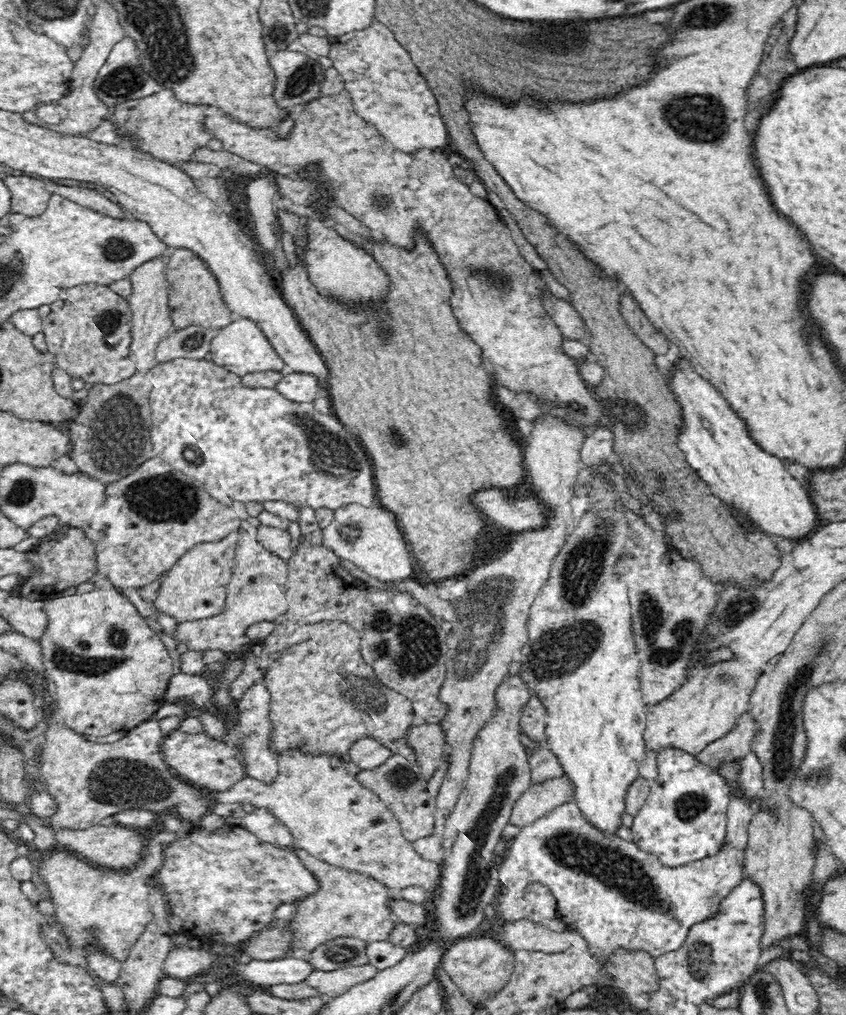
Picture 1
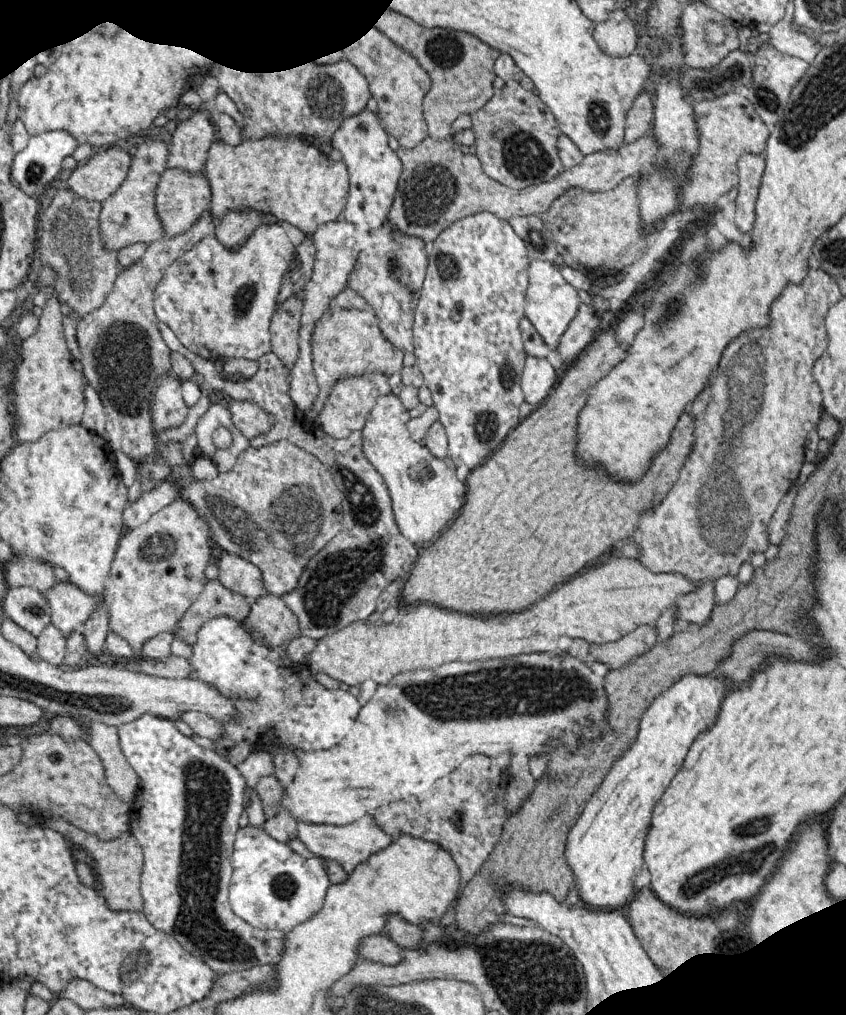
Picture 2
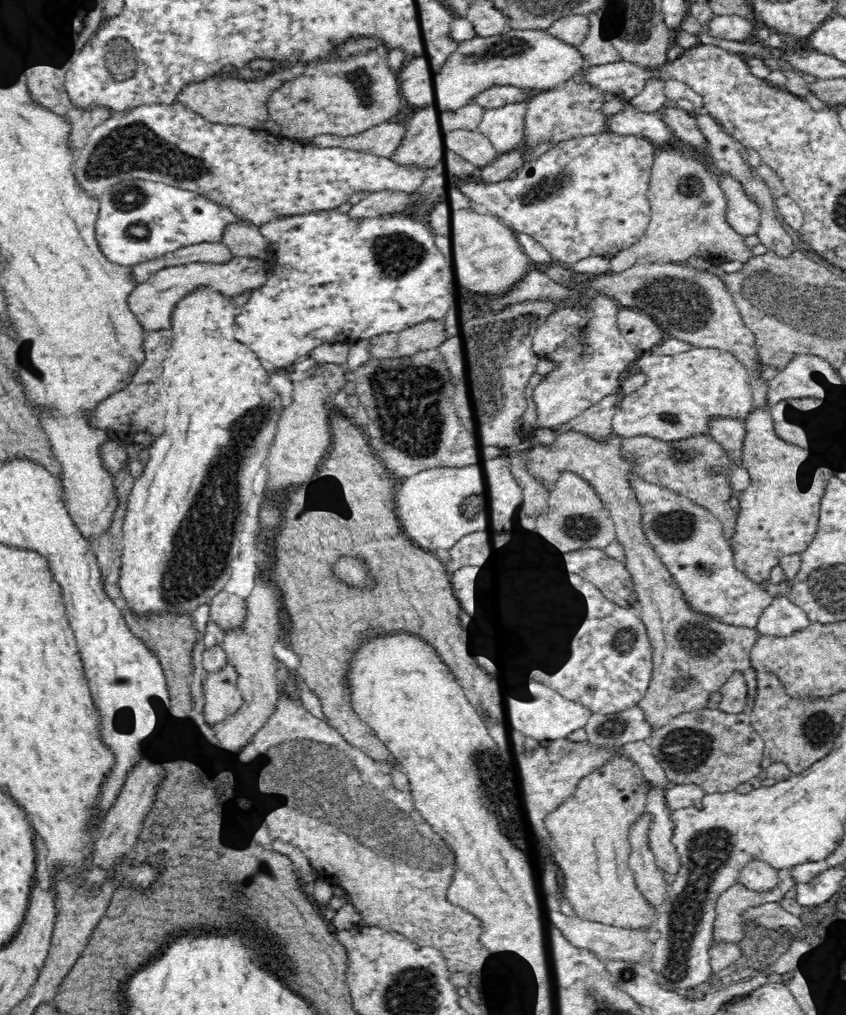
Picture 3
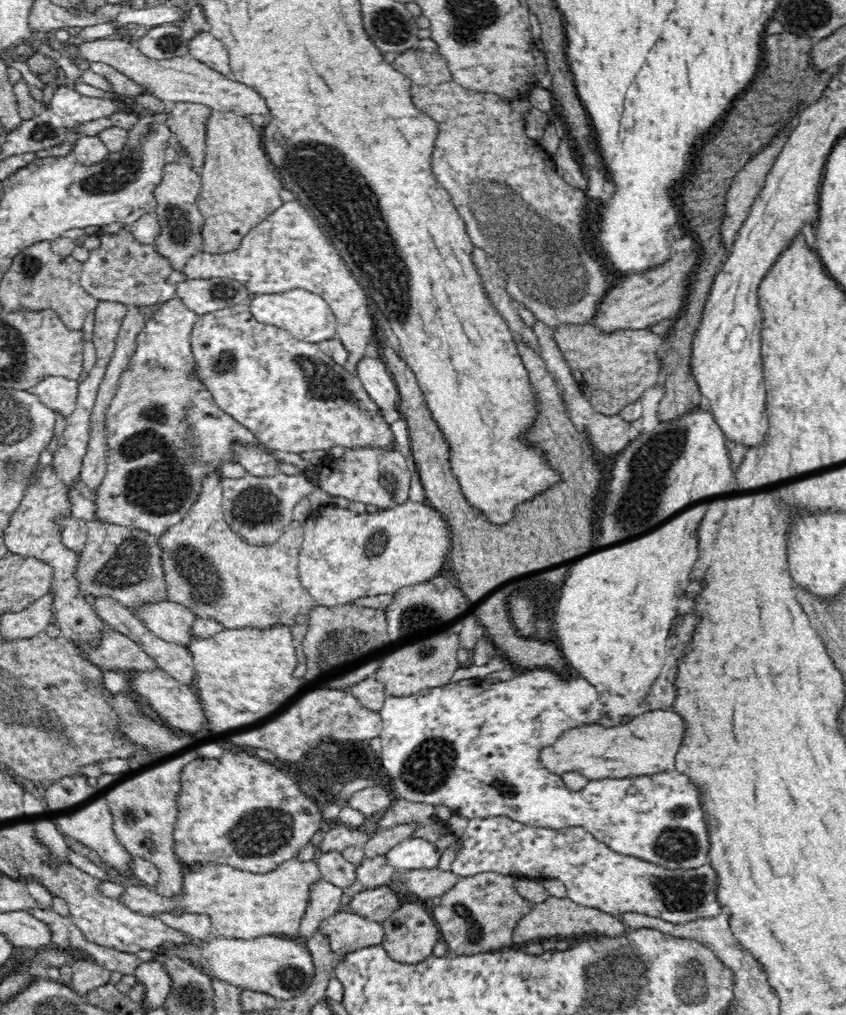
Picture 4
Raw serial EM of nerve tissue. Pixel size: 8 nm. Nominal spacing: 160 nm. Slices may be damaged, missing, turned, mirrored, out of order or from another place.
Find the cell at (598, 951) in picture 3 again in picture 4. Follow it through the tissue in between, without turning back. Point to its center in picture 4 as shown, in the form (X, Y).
(181, 81)

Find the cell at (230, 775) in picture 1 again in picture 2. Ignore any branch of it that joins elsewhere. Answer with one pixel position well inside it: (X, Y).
(167, 411)

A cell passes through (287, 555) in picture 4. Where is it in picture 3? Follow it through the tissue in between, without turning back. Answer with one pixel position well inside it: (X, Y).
(692, 654)

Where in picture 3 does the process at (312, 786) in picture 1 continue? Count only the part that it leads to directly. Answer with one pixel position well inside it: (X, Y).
(479, 255)

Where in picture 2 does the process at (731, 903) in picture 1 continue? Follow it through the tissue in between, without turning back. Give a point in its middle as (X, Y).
(27, 913)

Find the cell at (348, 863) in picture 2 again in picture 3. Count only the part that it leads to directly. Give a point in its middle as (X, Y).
(152, 301)

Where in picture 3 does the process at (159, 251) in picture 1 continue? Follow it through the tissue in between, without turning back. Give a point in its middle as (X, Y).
(801, 819)

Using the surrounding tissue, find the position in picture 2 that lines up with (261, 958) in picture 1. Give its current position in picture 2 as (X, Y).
(3, 555)

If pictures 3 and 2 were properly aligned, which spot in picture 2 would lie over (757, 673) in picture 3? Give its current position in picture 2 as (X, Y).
(432, 129)

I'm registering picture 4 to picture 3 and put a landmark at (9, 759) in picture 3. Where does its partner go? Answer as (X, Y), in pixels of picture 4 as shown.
(833, 302)

